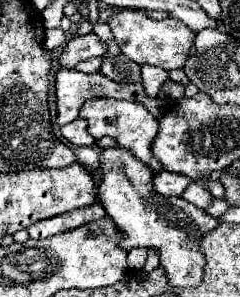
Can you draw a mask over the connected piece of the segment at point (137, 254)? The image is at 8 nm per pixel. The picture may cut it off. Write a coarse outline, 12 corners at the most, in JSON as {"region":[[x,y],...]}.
{"region":[[145,249],[129,251],[129,267],[139,271],[147,261]]}

